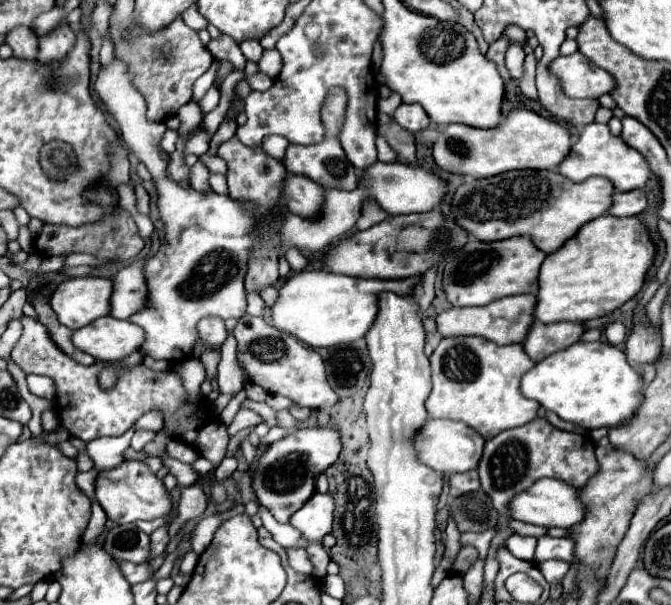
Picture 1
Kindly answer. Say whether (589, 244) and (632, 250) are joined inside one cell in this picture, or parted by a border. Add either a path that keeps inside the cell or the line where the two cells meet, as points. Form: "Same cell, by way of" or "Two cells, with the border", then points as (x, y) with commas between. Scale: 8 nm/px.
Same cell, by way of (612, 239)

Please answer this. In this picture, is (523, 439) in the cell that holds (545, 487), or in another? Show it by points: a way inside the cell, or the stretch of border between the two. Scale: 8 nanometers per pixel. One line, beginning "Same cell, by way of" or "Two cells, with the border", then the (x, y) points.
Two cells, with the border (511, 519), (507, 513), (509, 501), (518, 492), (528, 489), (540, 478), (561, 480), (577, 489)

